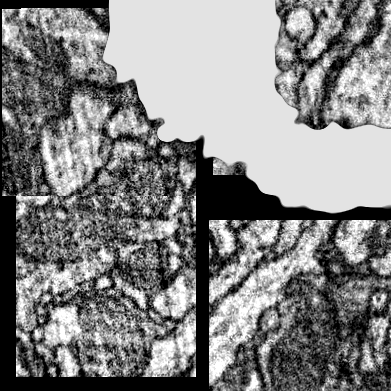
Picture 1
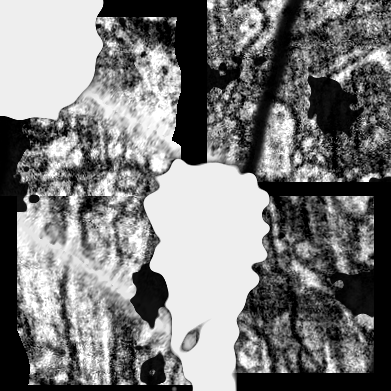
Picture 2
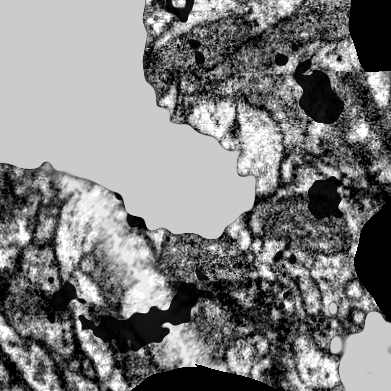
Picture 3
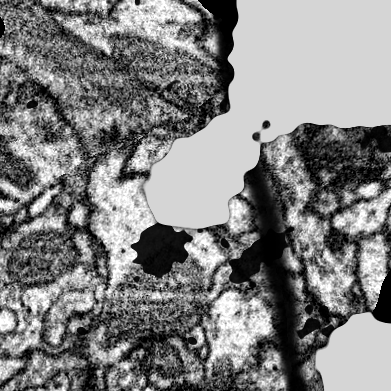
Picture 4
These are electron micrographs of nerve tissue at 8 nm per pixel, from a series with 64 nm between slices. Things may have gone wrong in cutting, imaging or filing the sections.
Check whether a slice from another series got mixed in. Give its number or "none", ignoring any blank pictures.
none

